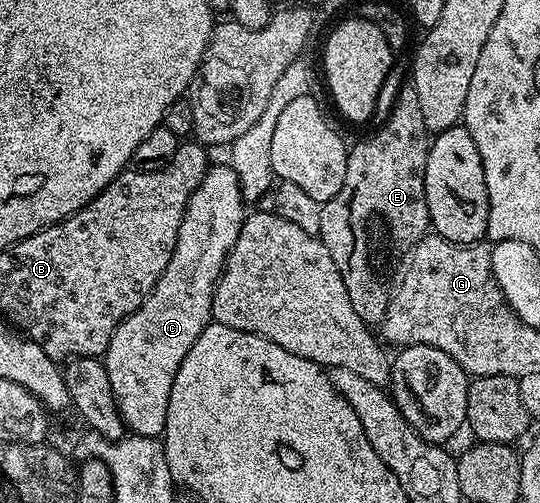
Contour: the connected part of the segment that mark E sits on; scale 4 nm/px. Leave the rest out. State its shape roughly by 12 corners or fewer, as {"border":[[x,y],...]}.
{"border":[[414,84],[350,145],[321,210],[357,318],[382,325],[431,228],[433,136]]}

